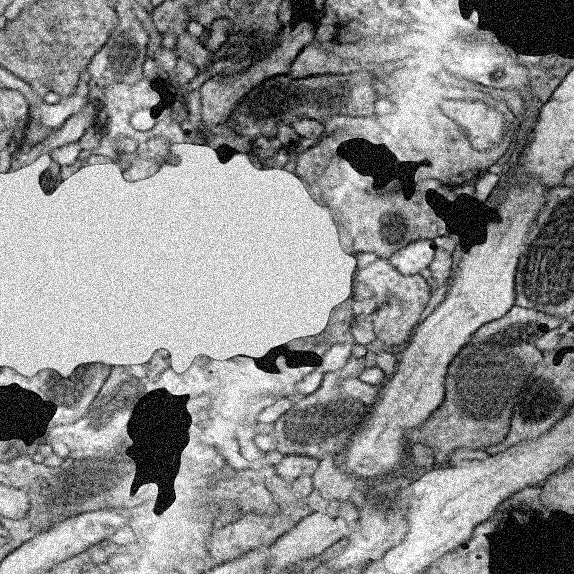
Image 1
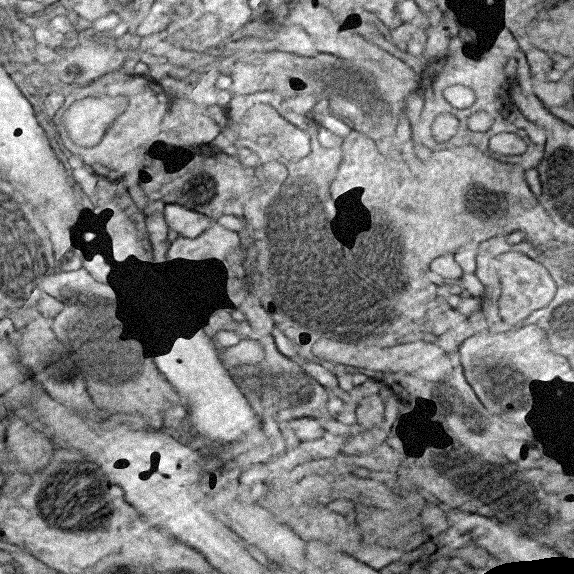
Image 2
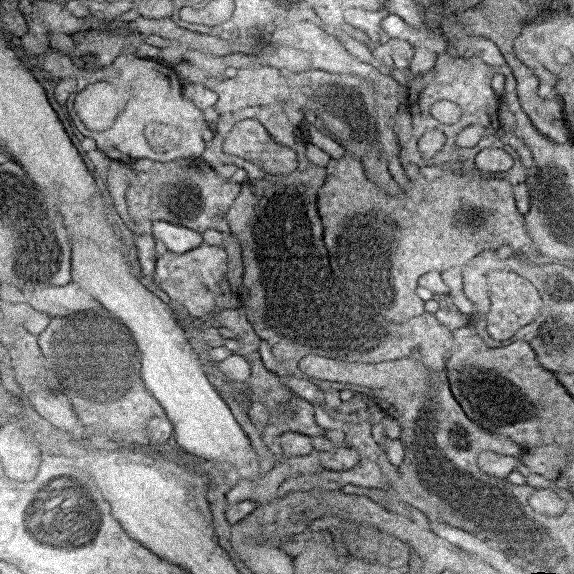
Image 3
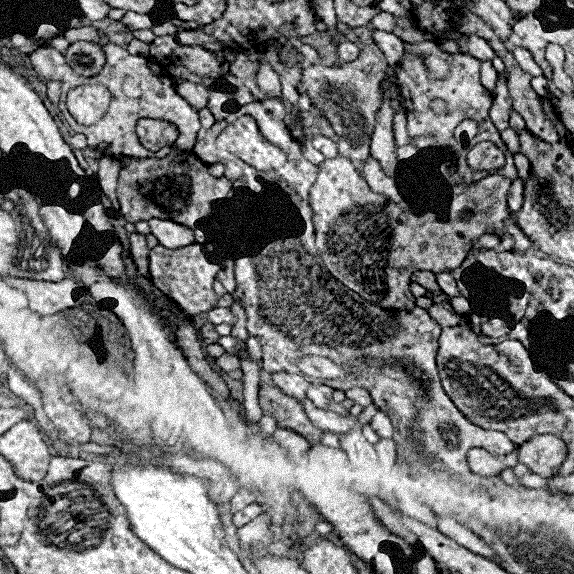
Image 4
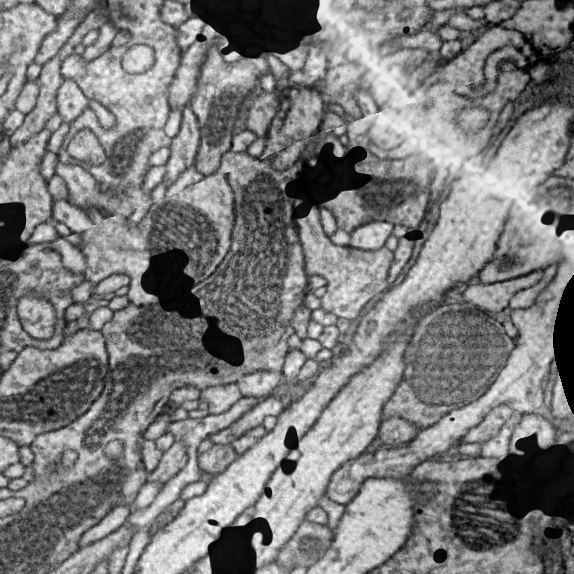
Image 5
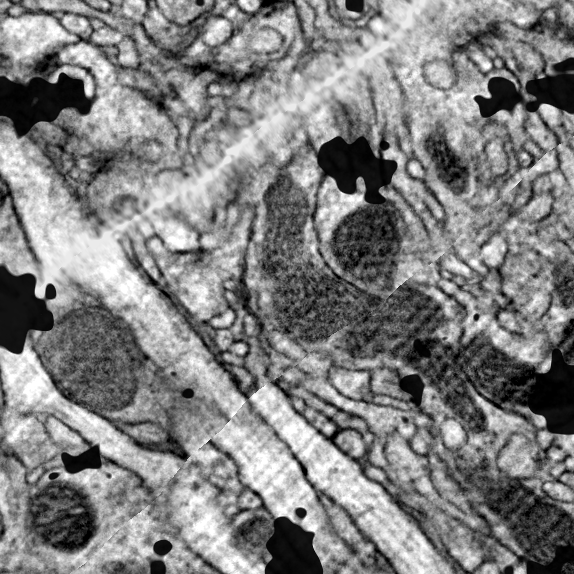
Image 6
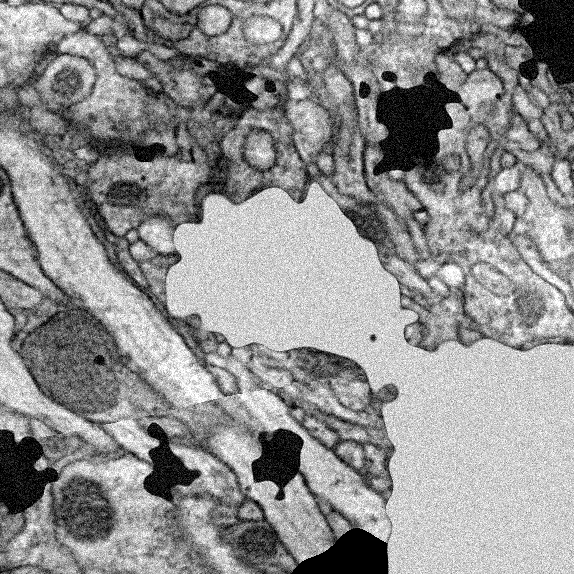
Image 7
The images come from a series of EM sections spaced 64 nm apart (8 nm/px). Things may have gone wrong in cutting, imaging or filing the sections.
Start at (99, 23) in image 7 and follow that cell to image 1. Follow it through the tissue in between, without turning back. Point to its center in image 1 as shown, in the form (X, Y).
(414, 41)

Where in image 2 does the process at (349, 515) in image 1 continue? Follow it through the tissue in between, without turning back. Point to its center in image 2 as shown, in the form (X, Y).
(247, 493)

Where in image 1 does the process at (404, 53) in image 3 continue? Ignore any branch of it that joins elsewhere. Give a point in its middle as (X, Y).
(184, 73)

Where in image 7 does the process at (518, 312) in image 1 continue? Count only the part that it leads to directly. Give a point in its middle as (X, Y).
(16, 295)

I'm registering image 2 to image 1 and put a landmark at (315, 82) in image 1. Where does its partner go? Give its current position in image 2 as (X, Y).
(289, 60)

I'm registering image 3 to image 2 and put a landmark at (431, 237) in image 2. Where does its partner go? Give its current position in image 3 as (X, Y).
(418, 253)

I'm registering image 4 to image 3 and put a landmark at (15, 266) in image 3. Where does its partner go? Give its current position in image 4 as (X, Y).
(7, 264)

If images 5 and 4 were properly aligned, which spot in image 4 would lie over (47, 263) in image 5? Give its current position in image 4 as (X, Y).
(495, 260)

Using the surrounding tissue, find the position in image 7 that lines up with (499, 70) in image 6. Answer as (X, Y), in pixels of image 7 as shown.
(481, 71)

